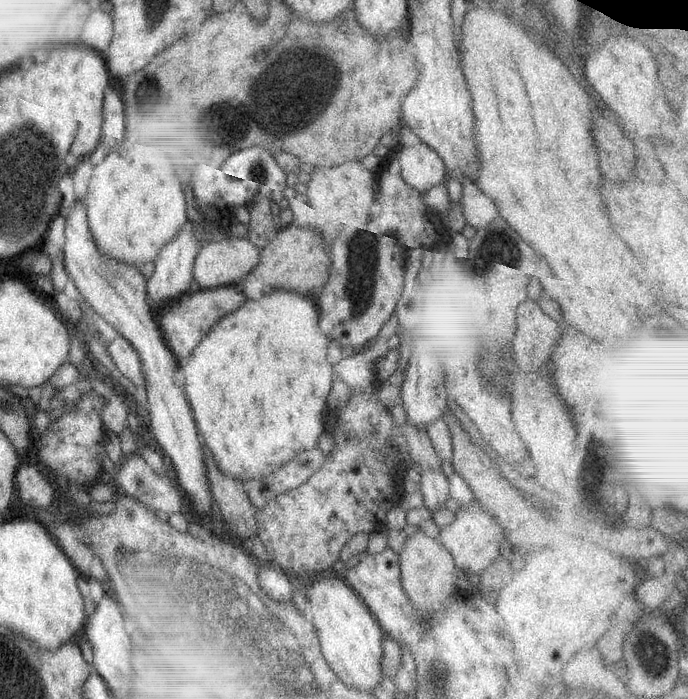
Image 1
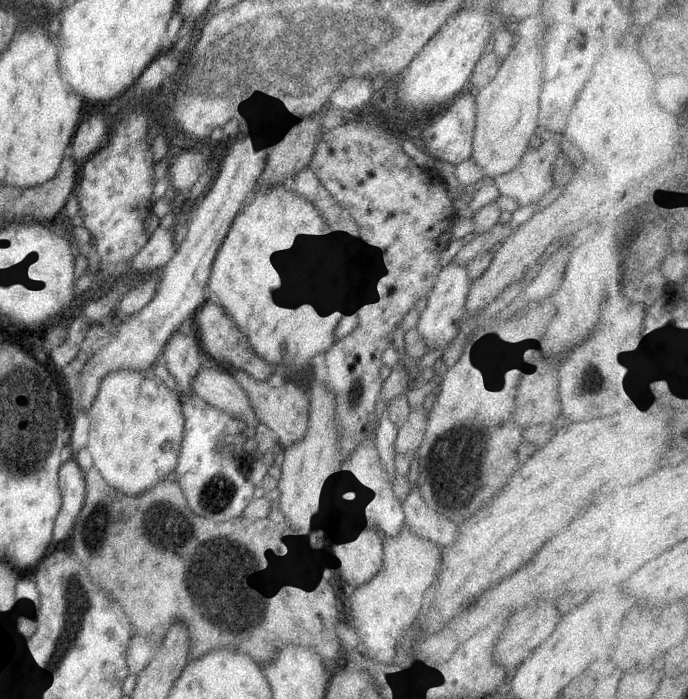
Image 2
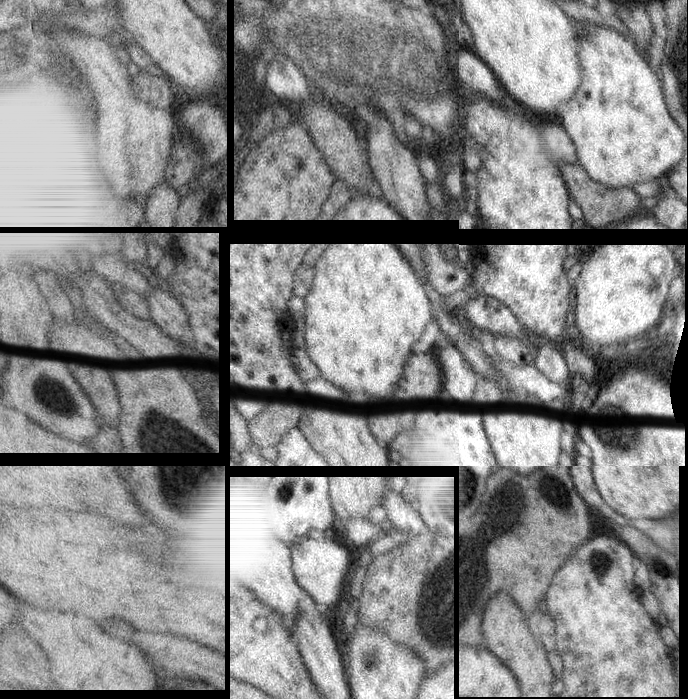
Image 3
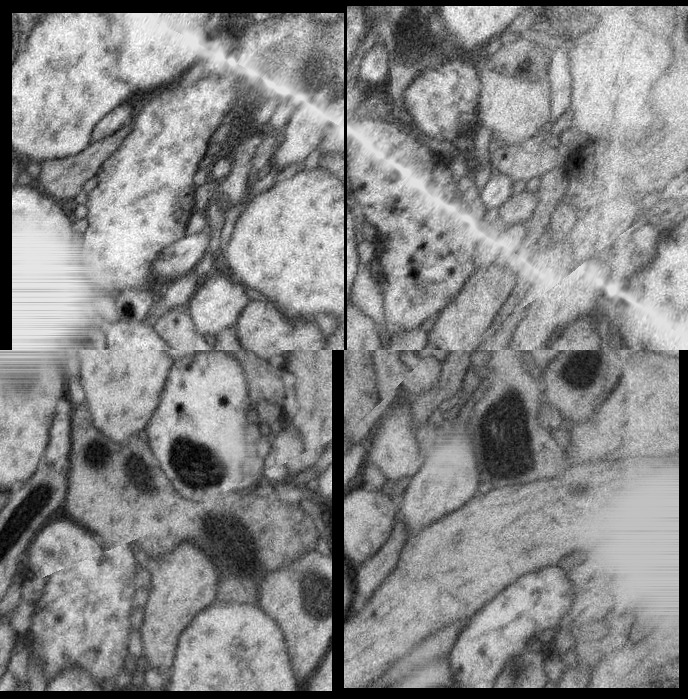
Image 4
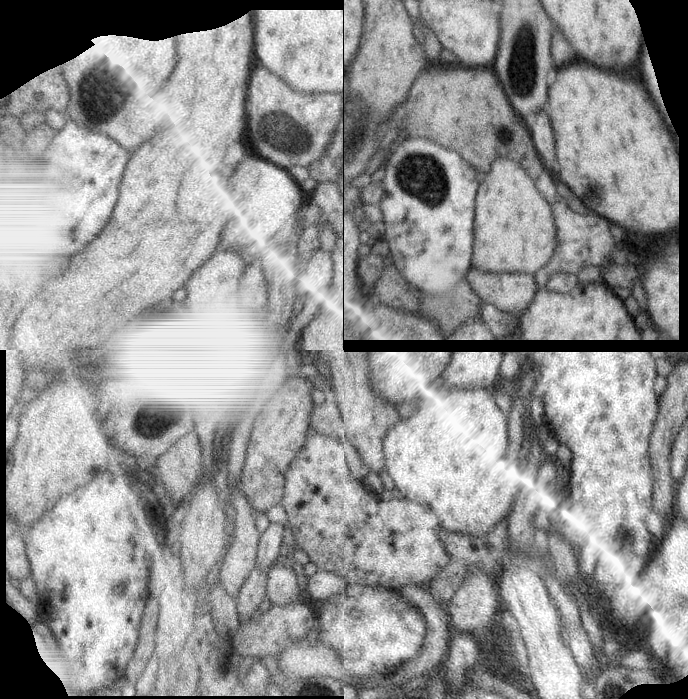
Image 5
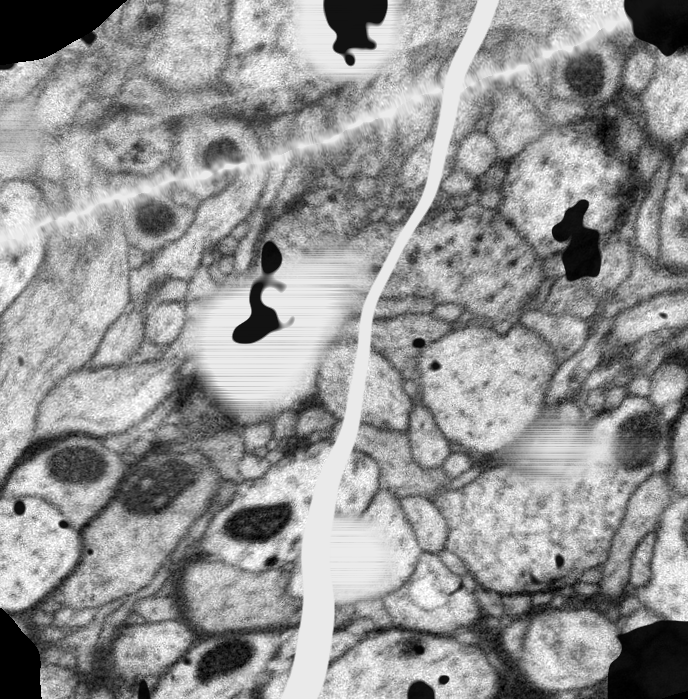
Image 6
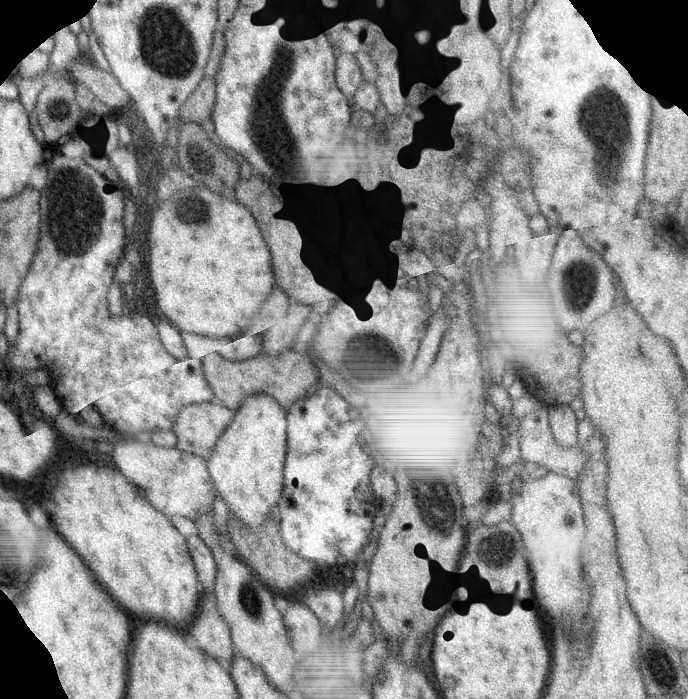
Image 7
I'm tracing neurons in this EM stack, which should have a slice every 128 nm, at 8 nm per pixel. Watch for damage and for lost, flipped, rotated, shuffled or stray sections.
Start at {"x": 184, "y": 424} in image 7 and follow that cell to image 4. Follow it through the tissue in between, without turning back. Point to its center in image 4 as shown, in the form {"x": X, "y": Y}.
{"x": 176, "y": 329}

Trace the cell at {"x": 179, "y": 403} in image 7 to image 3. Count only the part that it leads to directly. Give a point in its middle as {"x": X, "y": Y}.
{"x": 519, "y": 250}

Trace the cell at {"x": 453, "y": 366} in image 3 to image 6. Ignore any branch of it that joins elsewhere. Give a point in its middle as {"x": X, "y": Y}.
{"x": 428, "y": 446}

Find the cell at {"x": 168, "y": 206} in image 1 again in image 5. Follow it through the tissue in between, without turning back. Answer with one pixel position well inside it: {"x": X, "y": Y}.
{"x": 513, "y": 229}

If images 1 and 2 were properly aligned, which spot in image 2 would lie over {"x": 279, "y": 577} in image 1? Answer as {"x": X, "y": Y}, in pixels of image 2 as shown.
{"x": 345, "y": 114}

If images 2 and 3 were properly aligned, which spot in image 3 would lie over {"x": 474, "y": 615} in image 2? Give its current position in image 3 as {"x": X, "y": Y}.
{"x": 202, "y": 610}

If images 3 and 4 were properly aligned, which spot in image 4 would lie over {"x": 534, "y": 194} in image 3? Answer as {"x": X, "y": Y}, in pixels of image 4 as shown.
{"x": 135, "y": 175}

